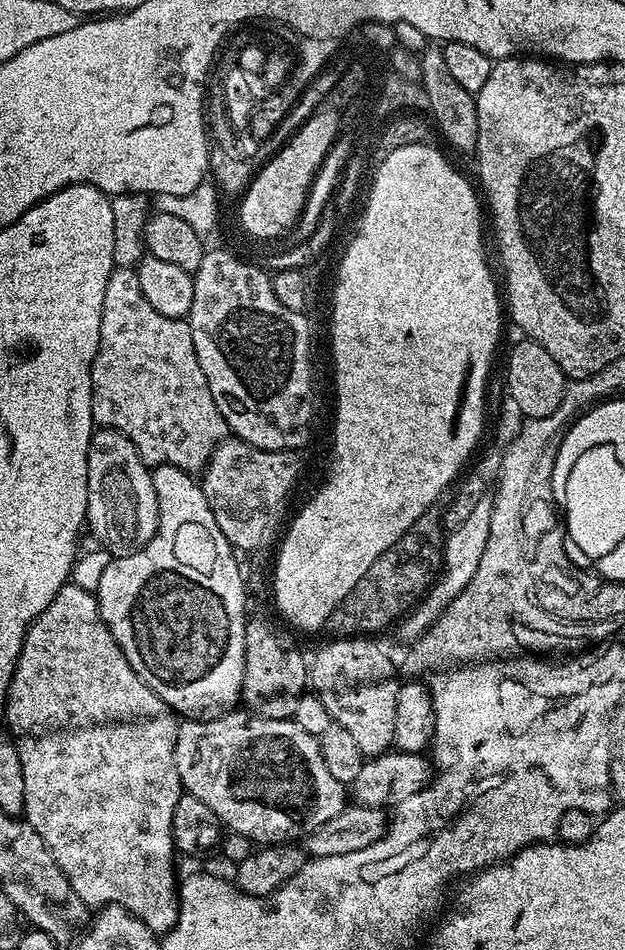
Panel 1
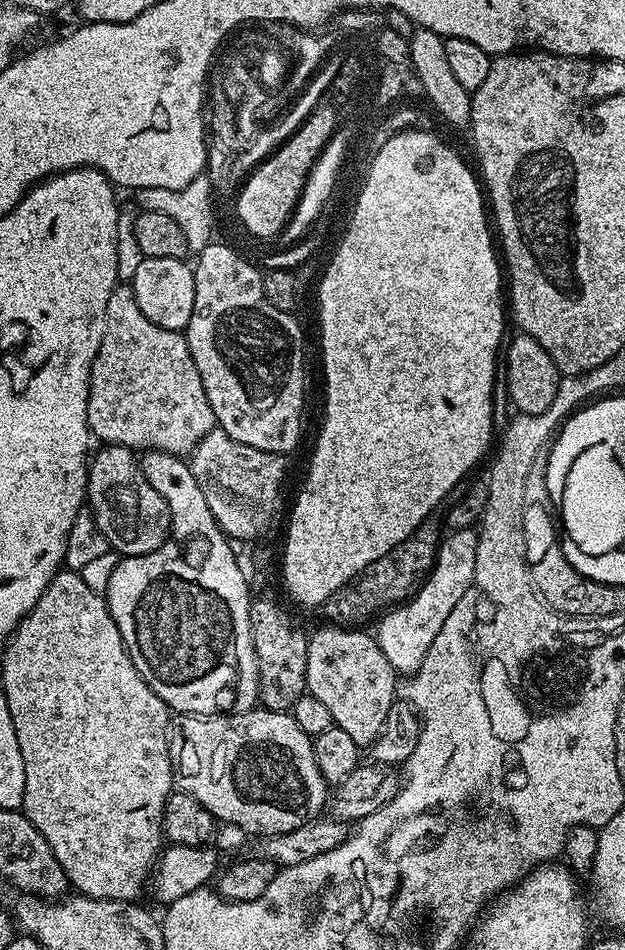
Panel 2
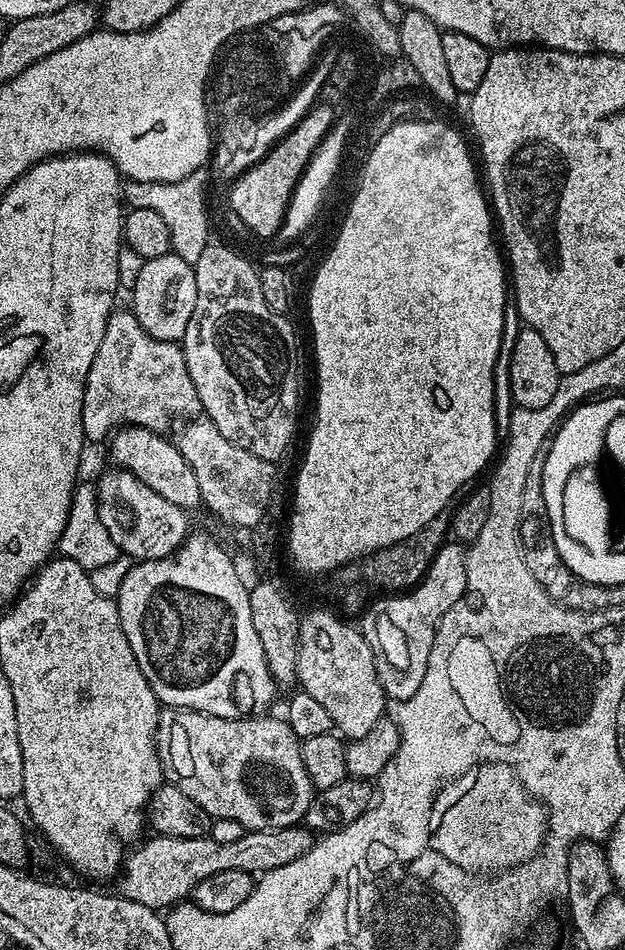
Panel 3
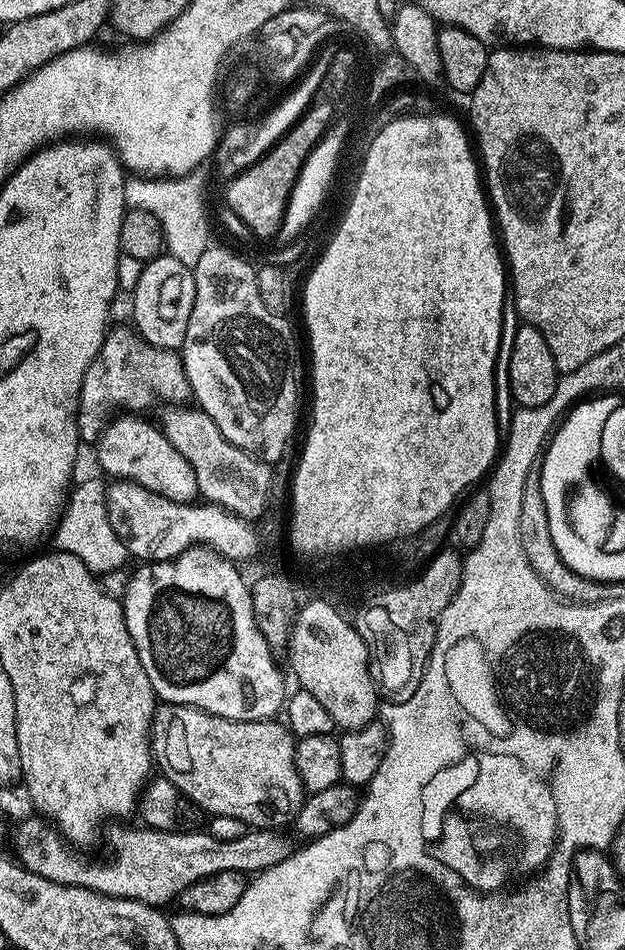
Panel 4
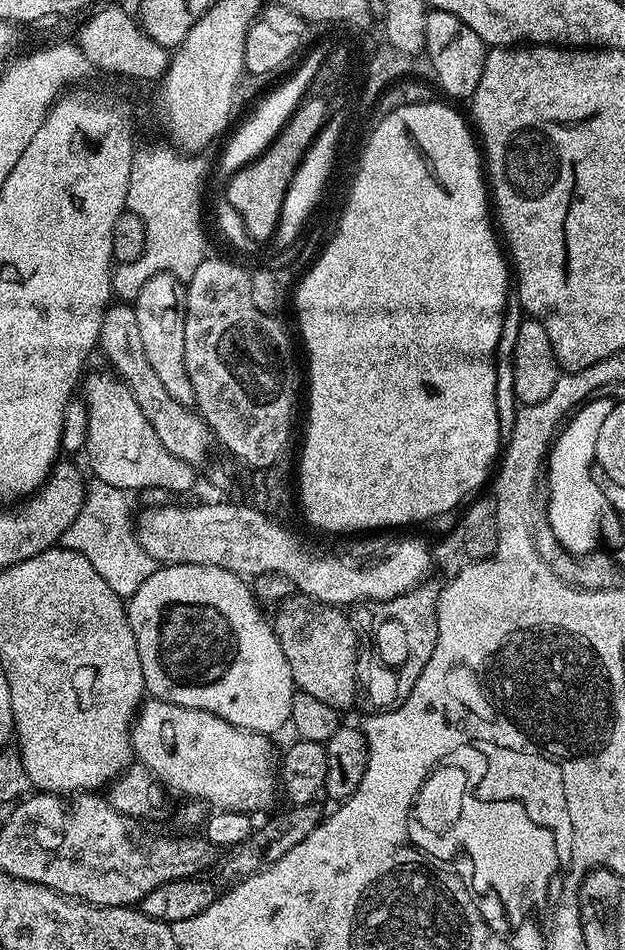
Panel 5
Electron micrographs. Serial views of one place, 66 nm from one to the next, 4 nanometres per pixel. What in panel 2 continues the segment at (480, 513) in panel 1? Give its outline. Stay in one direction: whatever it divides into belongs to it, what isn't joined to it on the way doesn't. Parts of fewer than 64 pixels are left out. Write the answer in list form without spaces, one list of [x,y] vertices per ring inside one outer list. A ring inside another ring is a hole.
[[[475,527],[449,531],[441,539],[436,549],[436,565],[432,573],[417,590],[411,600],[389,608],[379,617],[374,639],[377,646],[386,654],[386,662],[397,674],[415,674],[422,666],[422,658],[426,658],[426,650],[430,650],[430,642],[438,638],[438,630],[442,630],[442,622],[450,618],[450,610],[458,606],[462,594],[472,585],[474,578],[474,558],[478,554],[478,532]]]

